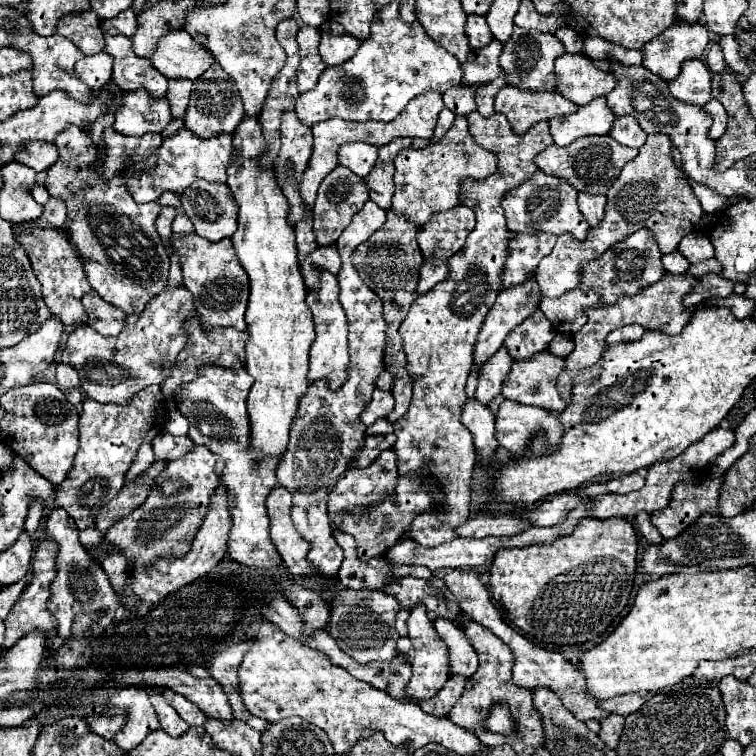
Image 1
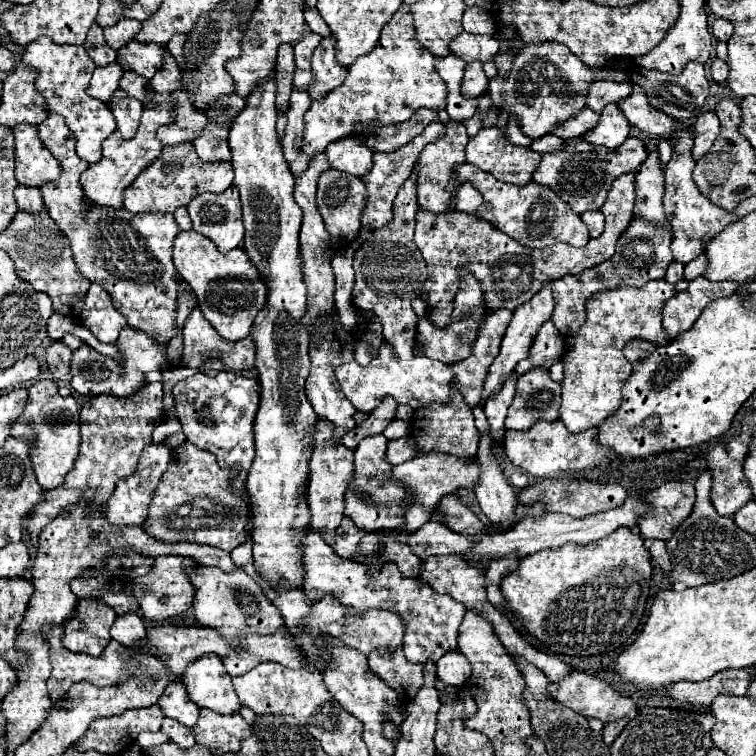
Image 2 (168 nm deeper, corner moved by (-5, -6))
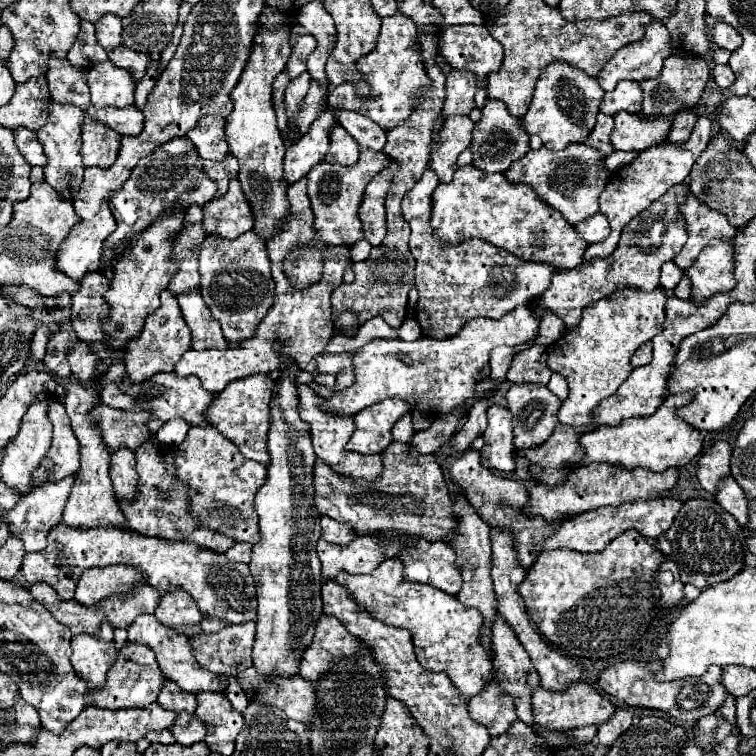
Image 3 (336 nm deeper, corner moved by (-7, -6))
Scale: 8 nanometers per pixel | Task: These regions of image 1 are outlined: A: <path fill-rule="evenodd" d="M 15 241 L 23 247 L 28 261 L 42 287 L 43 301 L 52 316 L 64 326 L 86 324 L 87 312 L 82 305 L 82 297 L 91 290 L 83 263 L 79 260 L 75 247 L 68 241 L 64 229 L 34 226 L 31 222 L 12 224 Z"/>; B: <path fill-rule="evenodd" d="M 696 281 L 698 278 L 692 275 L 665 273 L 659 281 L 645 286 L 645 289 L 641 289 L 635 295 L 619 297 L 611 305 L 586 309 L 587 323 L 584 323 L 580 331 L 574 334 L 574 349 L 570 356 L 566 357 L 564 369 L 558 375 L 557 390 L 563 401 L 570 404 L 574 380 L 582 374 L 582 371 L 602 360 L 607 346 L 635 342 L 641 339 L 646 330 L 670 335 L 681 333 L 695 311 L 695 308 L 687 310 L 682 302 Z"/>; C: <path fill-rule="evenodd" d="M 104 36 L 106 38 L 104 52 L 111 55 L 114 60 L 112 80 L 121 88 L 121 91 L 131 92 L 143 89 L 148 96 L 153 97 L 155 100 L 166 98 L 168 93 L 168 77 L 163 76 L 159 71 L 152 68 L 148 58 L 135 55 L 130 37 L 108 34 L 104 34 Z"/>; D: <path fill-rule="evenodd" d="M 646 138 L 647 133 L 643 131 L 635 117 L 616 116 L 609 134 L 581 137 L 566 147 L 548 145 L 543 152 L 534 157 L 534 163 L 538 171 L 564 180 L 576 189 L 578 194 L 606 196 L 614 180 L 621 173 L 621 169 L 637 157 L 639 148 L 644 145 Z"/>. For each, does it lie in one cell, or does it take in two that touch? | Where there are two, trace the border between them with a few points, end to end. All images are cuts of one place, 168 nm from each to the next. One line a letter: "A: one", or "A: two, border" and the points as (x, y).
A: one
B: two, border (645, 330), (636, 323), (624, 324), (615, 328), (606, 337), (605, 342), (607, 345)
C: one
D: two, border (607, 134), (610, 134), (621, 144), (638, 148)

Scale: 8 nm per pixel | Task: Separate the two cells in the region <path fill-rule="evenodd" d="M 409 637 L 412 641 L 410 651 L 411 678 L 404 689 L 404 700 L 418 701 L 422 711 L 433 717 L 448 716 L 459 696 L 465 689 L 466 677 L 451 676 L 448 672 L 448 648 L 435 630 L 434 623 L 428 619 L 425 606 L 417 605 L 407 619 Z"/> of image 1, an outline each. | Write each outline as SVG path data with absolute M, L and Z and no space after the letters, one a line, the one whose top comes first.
M417 605L407 619L409 637L412 641L410 651L411 678L404 689L404 700L414 700L419 703L428 701L442 689L448 677L448 648L435 630L434 623L428 619L425 606Z
M452 676L448 677L447 682L443 685L440 692L434 697L431 697L428 701L420 702L422 711L433 715L433 717L445 717L448 716L449 711L455 705L459 696L463 694L465 689L466 677Z

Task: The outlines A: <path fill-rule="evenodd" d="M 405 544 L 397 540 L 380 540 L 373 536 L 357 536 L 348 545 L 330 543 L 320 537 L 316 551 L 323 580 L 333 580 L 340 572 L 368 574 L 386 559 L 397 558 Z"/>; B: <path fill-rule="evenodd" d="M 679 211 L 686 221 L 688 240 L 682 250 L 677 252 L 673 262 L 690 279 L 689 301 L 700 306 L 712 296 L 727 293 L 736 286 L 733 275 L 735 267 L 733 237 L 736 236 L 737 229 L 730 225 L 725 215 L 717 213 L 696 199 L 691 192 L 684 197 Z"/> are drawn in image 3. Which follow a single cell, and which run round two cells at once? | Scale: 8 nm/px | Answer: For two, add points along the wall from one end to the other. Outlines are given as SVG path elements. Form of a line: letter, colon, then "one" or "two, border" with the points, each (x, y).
A: one
B: two, border (732, 239), (713, 238), (693, 259), (690, 266), (683, 270)

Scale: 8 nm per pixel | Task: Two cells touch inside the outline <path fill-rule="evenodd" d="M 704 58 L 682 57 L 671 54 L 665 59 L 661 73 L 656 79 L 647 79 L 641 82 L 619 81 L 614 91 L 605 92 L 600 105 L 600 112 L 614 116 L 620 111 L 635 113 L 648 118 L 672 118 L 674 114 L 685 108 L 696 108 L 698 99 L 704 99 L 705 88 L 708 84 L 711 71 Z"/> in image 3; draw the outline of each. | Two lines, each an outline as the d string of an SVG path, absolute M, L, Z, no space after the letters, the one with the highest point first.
M671 54L665 59L661 73L656 79L647 79L639 82L642 87L642 115L648 118L672 118L674 114L685 108L696 108L698 99L704 99L705 88L708 84L711 71L704 58L682 57Z
M619 81L614 91L605 92L600 112L614 116L620 111L642 115L642 87L636 81Z

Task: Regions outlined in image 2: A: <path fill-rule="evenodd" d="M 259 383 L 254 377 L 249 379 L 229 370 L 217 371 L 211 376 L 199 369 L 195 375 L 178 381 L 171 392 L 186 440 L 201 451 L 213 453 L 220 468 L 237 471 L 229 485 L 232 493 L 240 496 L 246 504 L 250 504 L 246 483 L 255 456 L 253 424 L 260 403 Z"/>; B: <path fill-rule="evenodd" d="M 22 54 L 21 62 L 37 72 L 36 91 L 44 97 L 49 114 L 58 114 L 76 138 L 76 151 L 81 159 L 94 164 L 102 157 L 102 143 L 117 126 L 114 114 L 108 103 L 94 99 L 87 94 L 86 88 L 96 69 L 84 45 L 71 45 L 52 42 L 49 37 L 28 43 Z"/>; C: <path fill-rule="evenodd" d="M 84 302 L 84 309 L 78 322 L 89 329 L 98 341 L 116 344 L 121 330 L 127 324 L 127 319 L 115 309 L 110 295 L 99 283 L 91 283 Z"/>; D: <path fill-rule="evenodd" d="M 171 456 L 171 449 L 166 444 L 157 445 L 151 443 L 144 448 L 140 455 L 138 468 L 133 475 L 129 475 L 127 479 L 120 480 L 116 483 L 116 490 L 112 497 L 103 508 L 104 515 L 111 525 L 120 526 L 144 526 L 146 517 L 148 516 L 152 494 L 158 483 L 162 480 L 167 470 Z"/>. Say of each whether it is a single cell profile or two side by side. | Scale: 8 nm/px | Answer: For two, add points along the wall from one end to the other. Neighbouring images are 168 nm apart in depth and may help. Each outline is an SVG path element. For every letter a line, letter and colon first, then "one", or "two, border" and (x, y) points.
A: one
B: one
C: one
D: one

